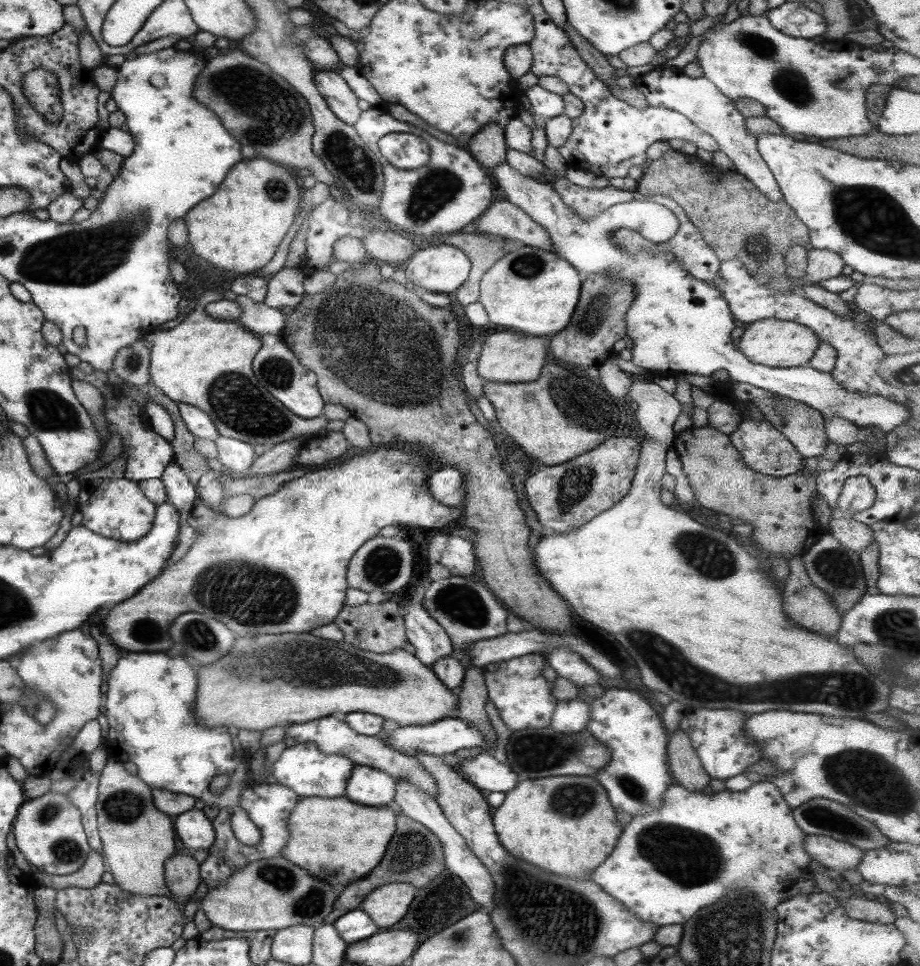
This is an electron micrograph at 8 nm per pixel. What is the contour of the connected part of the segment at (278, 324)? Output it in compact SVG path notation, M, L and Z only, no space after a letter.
M243 294L235 297L240 307L240 314L237 319L249 333L255 336L265 334L280 335L283 324L283 314L279 311L279 306L264 302L253 302Z

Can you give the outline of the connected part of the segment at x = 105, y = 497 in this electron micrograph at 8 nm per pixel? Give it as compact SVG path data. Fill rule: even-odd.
M80 479L76 510L82 514L80 522L91 532L108 539L131 543L141 539L153 524L156 505L149 502L135 481L97 479L91 482Z

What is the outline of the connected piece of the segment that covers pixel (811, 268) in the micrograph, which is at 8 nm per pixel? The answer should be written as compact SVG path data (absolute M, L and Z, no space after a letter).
M811 249L806 254L807 267L805 267L805 275L799 283L807 283L817 285L820 280L833 278L833 276L841 275L843 261L835 252L826 250Z

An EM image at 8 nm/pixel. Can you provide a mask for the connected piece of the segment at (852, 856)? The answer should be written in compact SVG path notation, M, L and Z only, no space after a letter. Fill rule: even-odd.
M811 834L805 835L802 839L802 848L811 860L839 874L842 870L855 870L865 852L826 836Z

